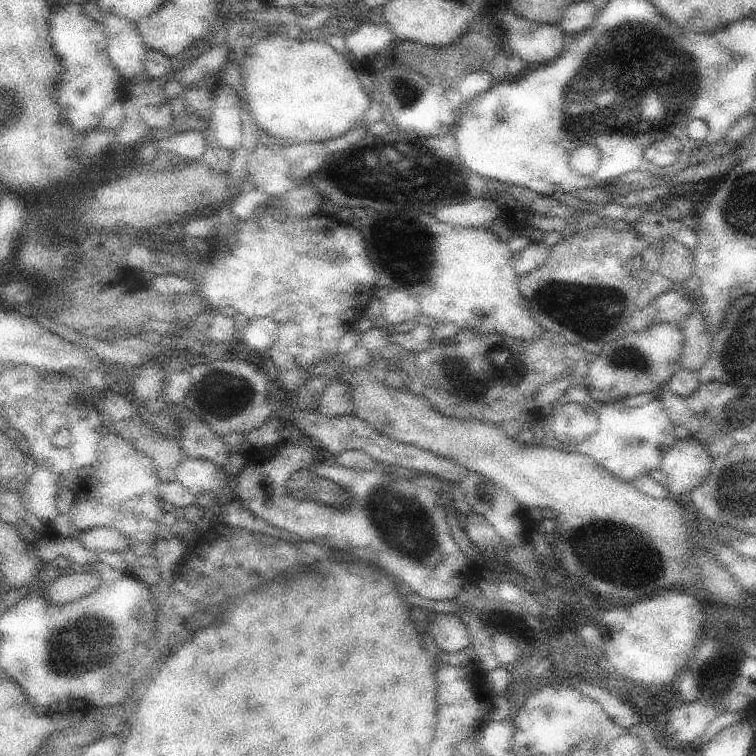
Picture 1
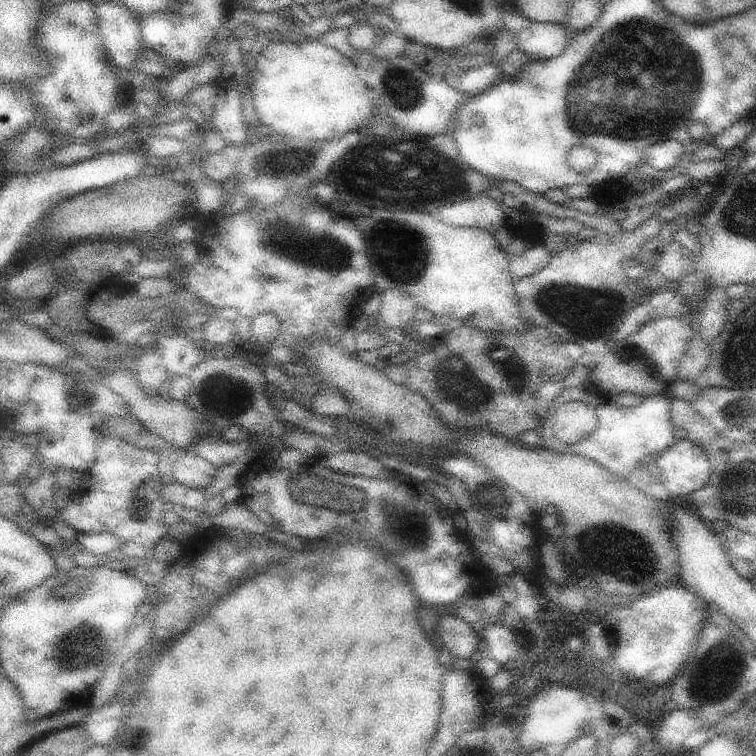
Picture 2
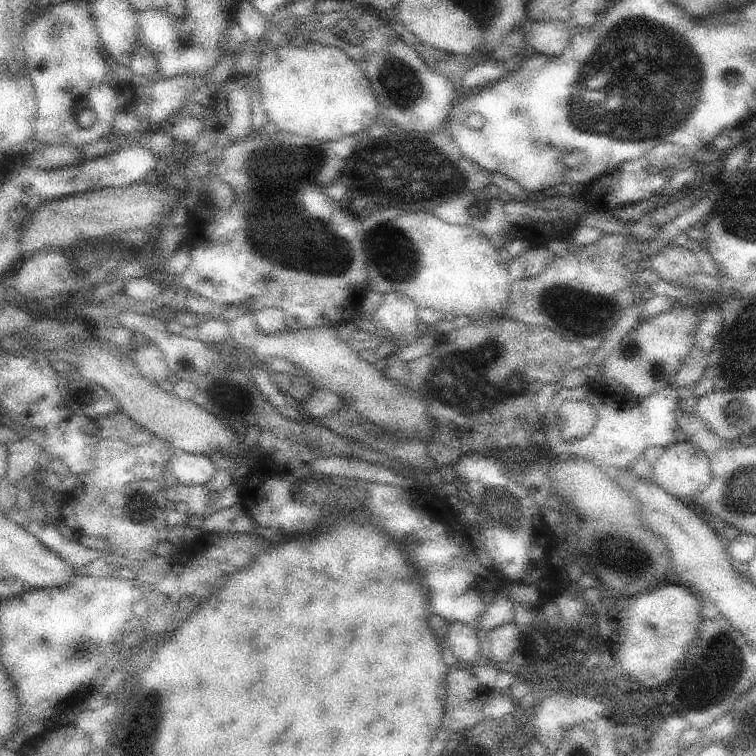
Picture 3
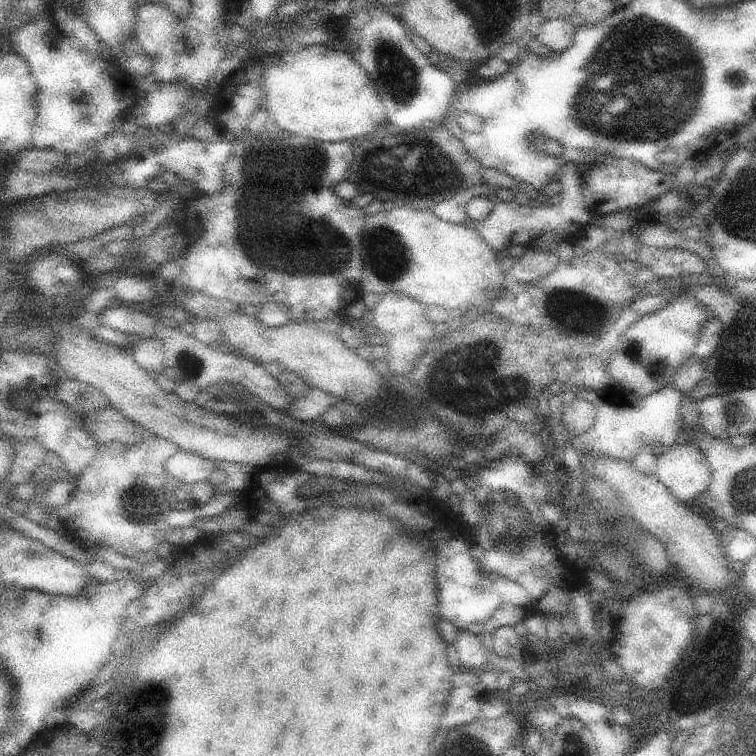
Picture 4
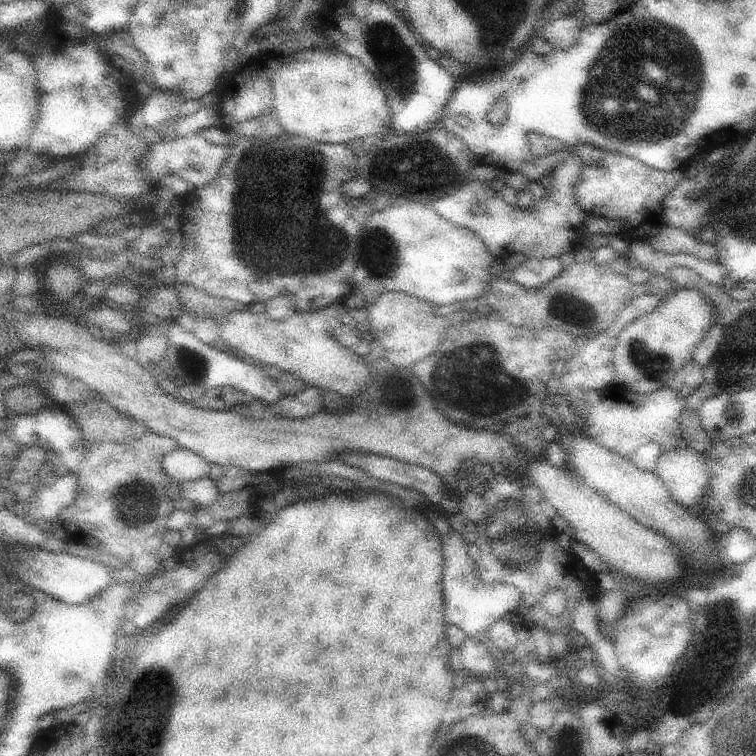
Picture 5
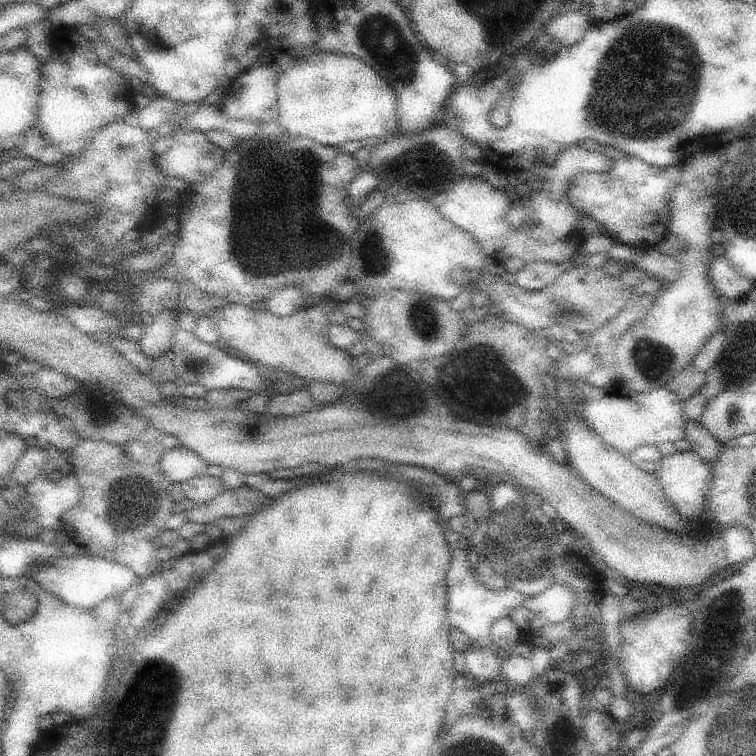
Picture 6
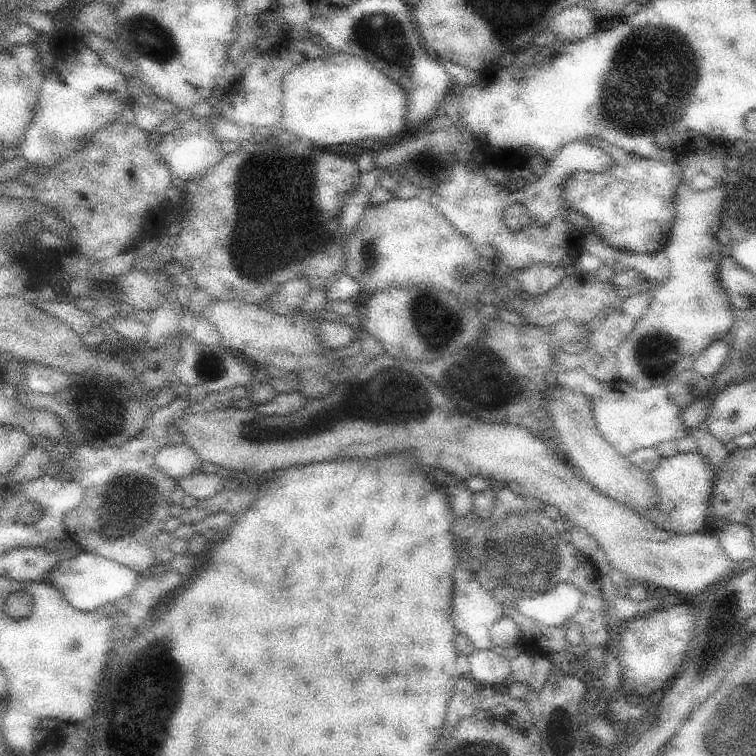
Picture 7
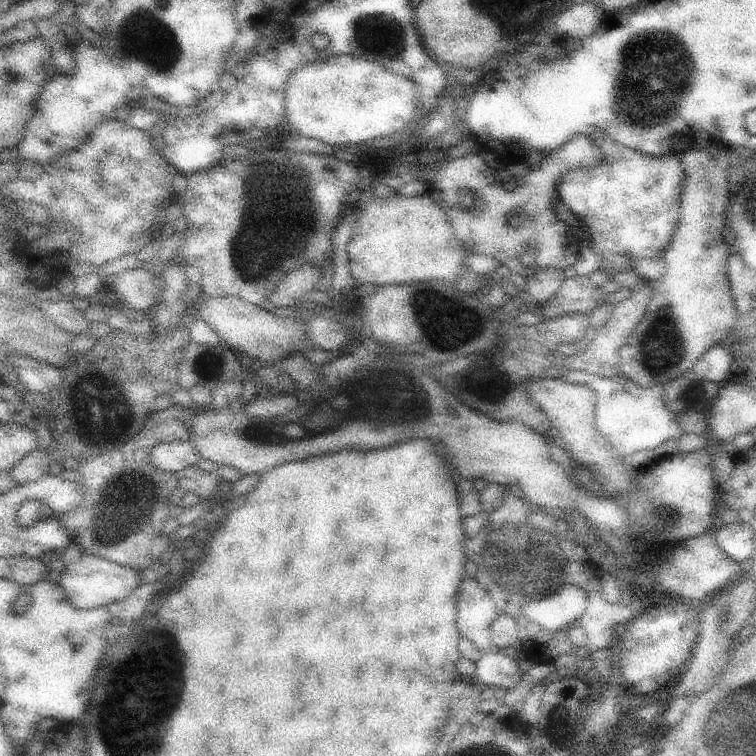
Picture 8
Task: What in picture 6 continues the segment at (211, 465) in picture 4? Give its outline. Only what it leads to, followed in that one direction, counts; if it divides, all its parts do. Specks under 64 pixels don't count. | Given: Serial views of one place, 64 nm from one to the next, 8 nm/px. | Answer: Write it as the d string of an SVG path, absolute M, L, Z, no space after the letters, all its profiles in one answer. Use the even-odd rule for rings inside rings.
M182 445L173 449L166 449L160 464L162 470L173 483L182 484L185 480L192 480L192 478L209 473L207 462L204 462L198 454Z

